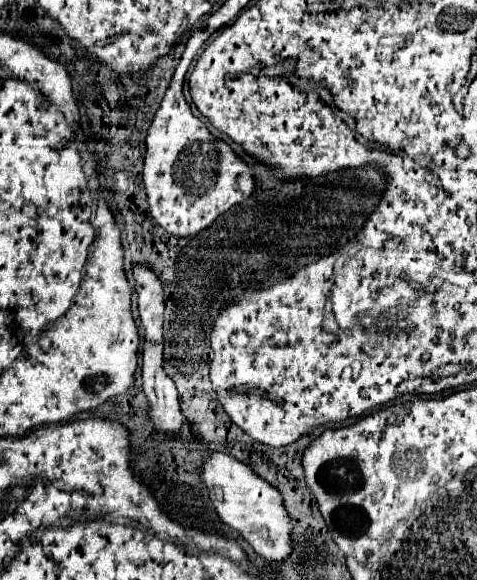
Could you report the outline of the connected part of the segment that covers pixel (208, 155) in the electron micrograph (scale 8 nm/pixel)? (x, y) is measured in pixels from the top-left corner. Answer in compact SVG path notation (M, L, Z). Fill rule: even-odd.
M203 29L194 32L189 37L181 61L175 69L173 81L169 85L169 91L165 93L165 99L163 99L159 111L155 113L155 119L149 127L147 141L145 141L147 143L147 155L145 155L145 167L143 167L143 183L145 183L145 189L147 189L149 209L151 209L153 219L167 233L177 235L177 237L187 237L187 235L195 235L195 233L203 231L219 215L229 211L233 205L249 199L255 191L255 175L251 173L251 165L247 161L243 161L229 147L229 143L211 135L205 121L201 121L199 117L193 115L193 111L191 111L191 107L189 107L189 103L185 101L185 95L183 95L183 79L185 79L185 73L189 69L189 63L194 60L196 49L203 47L209 36L210 34Z

